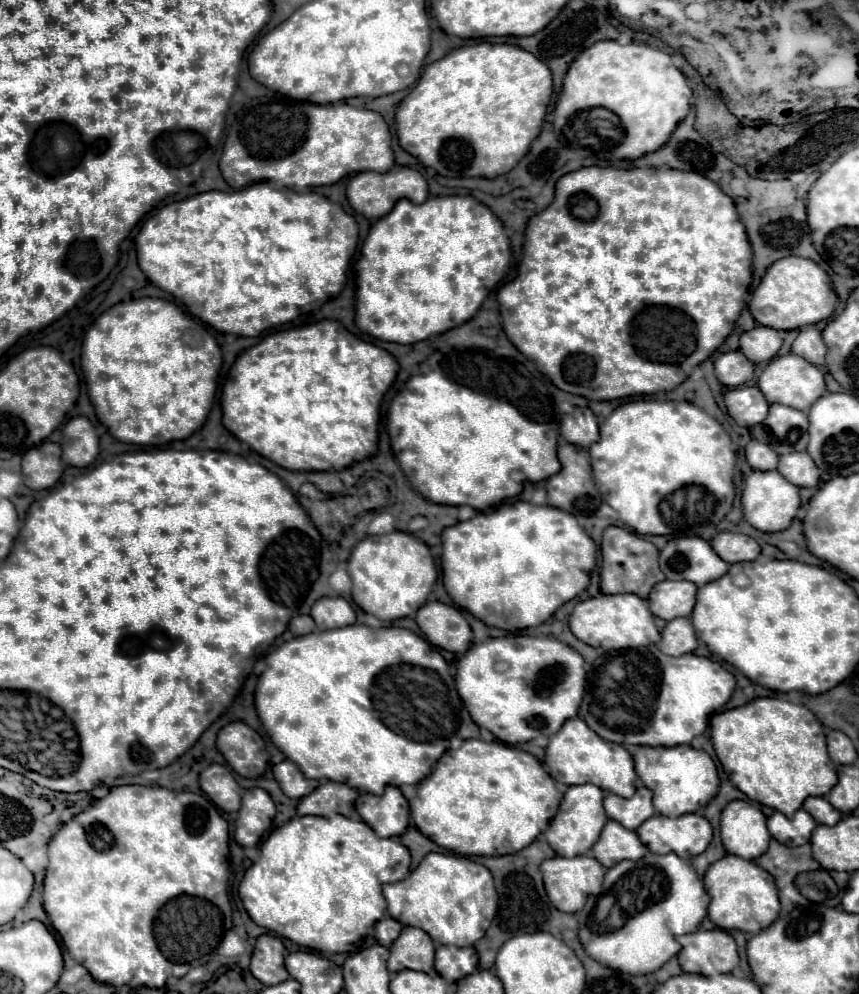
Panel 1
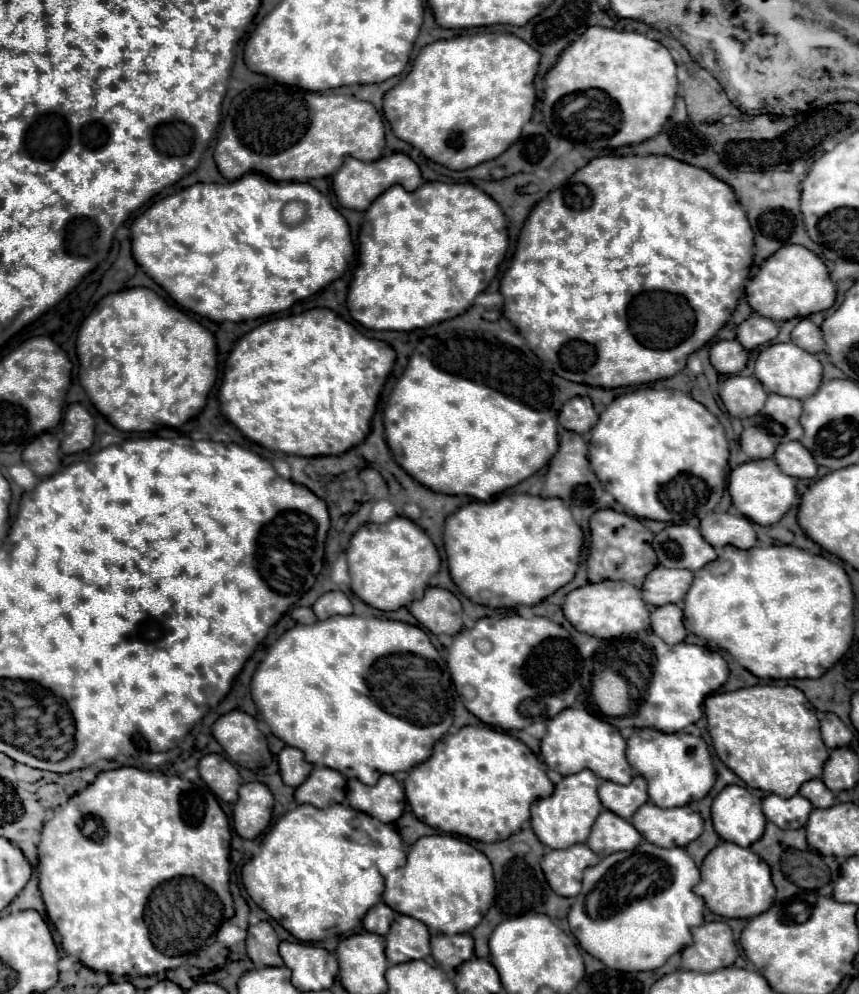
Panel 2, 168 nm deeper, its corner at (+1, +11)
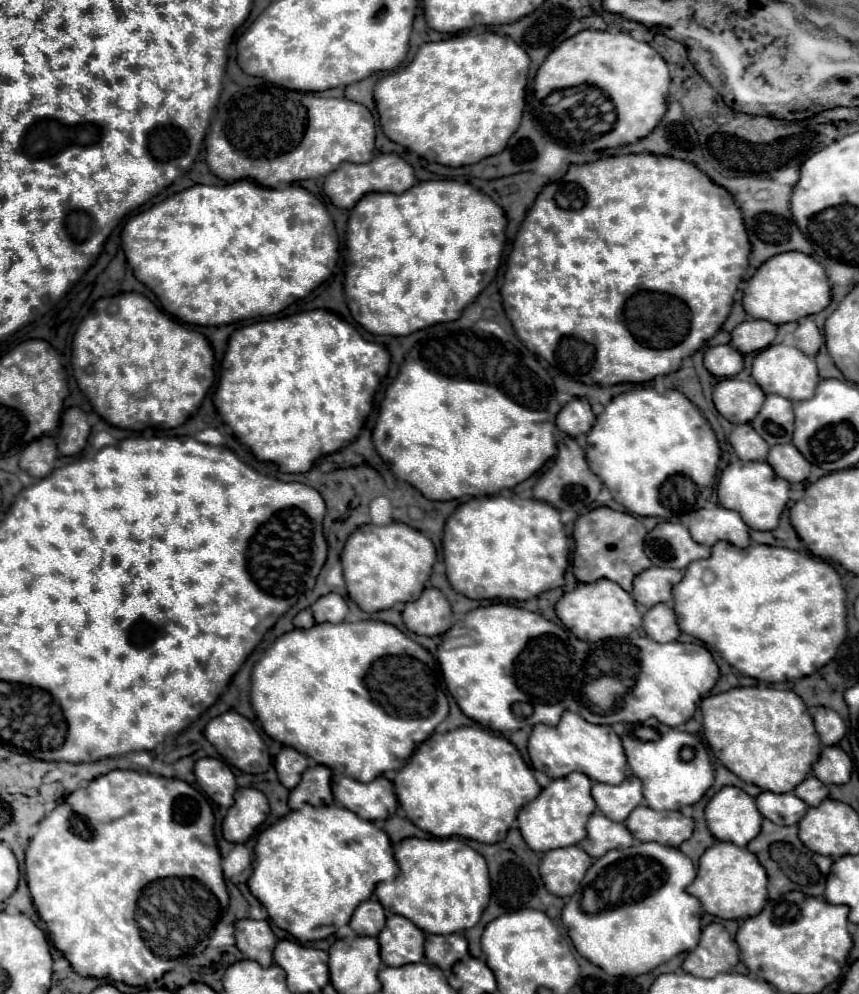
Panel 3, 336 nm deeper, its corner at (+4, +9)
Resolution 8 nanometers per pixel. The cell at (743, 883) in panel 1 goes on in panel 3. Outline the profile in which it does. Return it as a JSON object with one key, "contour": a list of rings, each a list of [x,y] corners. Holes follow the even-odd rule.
{"contour":[[[715,842],[707,848],[699,860],[697,878],[687,886],[691,896],[699,898],[703,910],[717,918],[747,918],[757,916],[767,902],[767,874],[757,856],[747,848],[739,848],[727,842]]]}

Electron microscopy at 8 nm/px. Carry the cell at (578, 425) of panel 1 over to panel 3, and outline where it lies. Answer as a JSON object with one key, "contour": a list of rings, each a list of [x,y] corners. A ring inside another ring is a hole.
{"contour":[[[573,398],[557,414],[557,428],[573,438],[579,434],[587,434],[593,424],[595,414],[591,412],[591,406],[585,398]]]}

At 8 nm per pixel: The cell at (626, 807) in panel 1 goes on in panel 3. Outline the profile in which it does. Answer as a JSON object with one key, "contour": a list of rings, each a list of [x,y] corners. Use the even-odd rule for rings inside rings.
{"contour":[[[629,776],[617,786],[595,782],[591,788],[591,796],[597,802],[597,808],[609,820],[623,822],[631,814],[631,810],[643,802],[641,780],[637,776]]]}

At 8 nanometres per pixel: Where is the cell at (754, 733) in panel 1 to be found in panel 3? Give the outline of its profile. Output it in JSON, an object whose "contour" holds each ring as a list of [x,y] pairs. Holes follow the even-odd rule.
{"contour":[[[769,686],[731,688],[727,692],[703,698],[701,714],[703,714],[703,734],[711,752],[743,782],[755,784],[761,790],[793,792],[795,786],[803,782],[805,776],[811,772],[811,766],[821,750],[807,706],[791,690],[777,690]]]}

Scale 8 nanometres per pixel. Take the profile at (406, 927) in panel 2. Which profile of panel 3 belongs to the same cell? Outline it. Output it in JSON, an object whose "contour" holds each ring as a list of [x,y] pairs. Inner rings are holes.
{"contour":[[[391,914],[377,938],[381,946],[381,960],[387,966],[405,966],[423,960],[425,934],[403,916]]]}

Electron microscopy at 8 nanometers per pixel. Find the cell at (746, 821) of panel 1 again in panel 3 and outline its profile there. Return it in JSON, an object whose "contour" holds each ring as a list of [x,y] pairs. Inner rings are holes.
{"contour":[[[725,786],[709,800],[705,820],[717,840],[747,846],[759,834],[763,816],[755,806],[755,798],[737,786]]]}

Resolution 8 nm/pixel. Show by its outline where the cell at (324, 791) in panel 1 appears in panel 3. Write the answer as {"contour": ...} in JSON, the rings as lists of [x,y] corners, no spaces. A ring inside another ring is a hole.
{"contour":[[[311,766],[303,772],[301,782],[289,794],[289,808],[297,810],[303,804],[333,804],[331,770],[327,766]]]}

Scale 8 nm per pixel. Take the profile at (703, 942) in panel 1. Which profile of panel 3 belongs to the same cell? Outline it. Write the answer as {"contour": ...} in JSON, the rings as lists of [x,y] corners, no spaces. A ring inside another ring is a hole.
{"contour":[[[709,924],[695,950],[685,956],[683,970],[693,976],[711,978],[719,972],[731,972],[739,962],[739,948],[721,924]]]}

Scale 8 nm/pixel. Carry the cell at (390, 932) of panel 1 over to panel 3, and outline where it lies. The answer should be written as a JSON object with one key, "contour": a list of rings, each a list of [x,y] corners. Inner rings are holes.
{"contour":[[[369,898],[363,904],[359,904],[349,922],[355,934],[363,936],[377,936],[383,930],[383,924],[385,924],[385,910],[377,898]]]}

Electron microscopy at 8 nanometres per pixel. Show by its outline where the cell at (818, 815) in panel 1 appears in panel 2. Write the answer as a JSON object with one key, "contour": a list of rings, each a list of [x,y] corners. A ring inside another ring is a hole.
{"contour":[[[820,778],[802,784],[800,794],[802,794],[804,798],[808,798],[814,808],[826,808],[826,806],[832,806],[832,804],[836,802],[836,800],[834,800],[834,794],[824,786],[824,782],[822,782]]]}

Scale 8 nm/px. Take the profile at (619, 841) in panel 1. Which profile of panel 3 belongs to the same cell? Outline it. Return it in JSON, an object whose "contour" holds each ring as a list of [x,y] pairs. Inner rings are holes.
{"contour":[[[595,812],[587,822],[587,838],[581,842],[581,848],[599,858],[615,848],[629,848],[633,844],[633,836],[627,832],[625,824],[613,822],[601,812]]]}

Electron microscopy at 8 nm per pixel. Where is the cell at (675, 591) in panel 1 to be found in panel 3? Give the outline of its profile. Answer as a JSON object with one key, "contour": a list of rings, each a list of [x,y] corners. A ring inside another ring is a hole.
{"contour":[[[647,568],[633,580],[633,592],[631,596],[635,602],[643,604],[645,608],[651,608],[661,602],[671,602],[673,586],[681,582],[683,574],[675,572],[673,568]]]}

